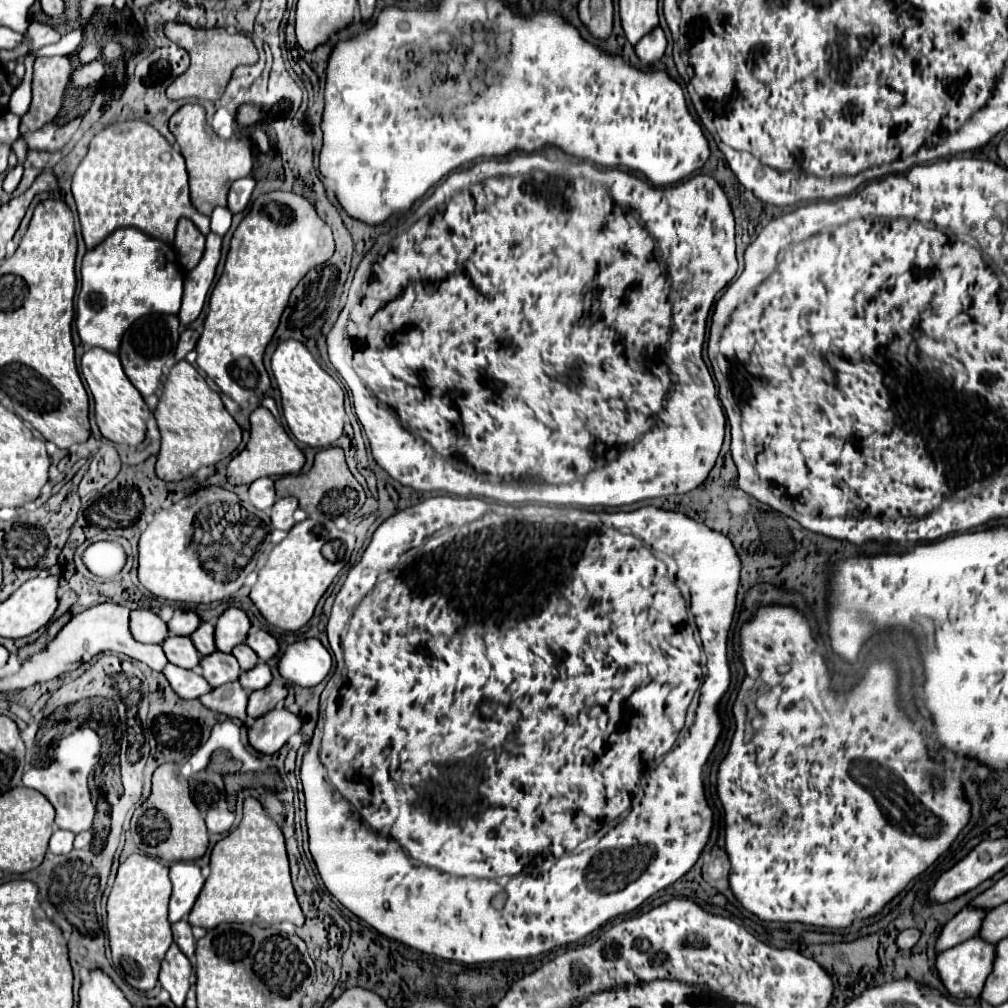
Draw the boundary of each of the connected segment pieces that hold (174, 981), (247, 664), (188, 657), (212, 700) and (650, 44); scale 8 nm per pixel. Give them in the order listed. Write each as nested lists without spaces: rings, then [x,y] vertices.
[[[174,943],[162,961],[160,983],[170,993],[172,1003],[176,1007],[182,1007],[186,1001],[186,993],[190,989],[190,981],[188,981],[190,973],[192,973],[192,965],[190,965],[188,957]]]
[[[242,643],[242,645],[234,647],[232,655],[238,659],[238,663],[240,663],[240,669],[242,669],[242,671],[248,671],[248,669],[252,669],[252,667],[258,663],[258,655],[256,655],[256,653],[246,645],[246,643]]]
[[[170,635],[164,641],[164,653],[172,665],[178,665],[182,669],[196,669],[200,665],[200,653],[196,651],[190,637],[178,637]]]
[[[238,681],[226,683],[222,687],[216,687],[212,693],[206,697],[200,697],[202,705],[216,713],[224,713],[232,719],[246,721],[246,703],[248,703],[248,693],[242,689]]]
[[[658,27],[654,29],[654,33],[648,33],[646,37],[642,37],[642,41],[636,45],[636,55],[640,61],[652,65],[662,59],[664,49],[666,49],[666,37],[664,37],[664,31]]]

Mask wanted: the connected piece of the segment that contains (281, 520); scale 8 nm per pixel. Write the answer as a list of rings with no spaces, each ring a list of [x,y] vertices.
[[[284,497],[278,499],[272,509],[270,509],[270,519],[272,519],[272,527],[274,529],[282,529],[282,531],[290,531],[294,527],[294,517],[292,513],[298,509],[298,499],[296,497]]]

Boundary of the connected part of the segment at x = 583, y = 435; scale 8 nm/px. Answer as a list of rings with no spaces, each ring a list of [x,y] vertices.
[[[546,146],[541,154],[533,155],[516,153],[512,156],[492,158],[476,163],[470,169],[452,173],[434,193],[425,199],[421,205],[397,219],[394,227],[378,237],[374,246],[363,258],[357,268],[352,284],[349,288],[347,302],[340,311],[334,327],[328,333],[328,355],[332,365],[338,369],[342,379],[346,381],[348,389],[352,391],[355,413],[366,431],[370,441],[372,455],[376,463],[396,481],[402,485],[410,485],[416,491],[444,491],[456,497],[486,497],[496,499],[498,503],[516,505],[516,503],[550,503],[550,505],[574,505],[574,507],[620,507],[638,503],[652,497],[668,497],[668,495],[684,495],[696,489],[710,473],[720,453],[724,441],[724,411],[720,399],[716,397],[716,387],[710,377],[710,371],[702,359],[702,347],[706,337],[706,321],[710,307],[714,303],[716,293],[736,275],[738,261],[736,261],[736,245],[734,245],[734,215],[728,203],[726,193],[718,185],[718,181],[710,175],[696,175],[672,187],[652,187],[650,183],[624,173],[620,169],[602,169],[587,161],[576,159],[564,153],[555,146]]]

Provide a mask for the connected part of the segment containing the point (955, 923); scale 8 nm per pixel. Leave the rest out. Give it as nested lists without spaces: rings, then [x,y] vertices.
[[[964,907],[954,919],[950,919],[944,929],[942,929],[942,935],[938,937],[938,953],[942,949],[950,949],[970,937],[974,937],[980,927],[982,927],[982,921],[986,917],[986,909],[978,909],[978,907]]]

